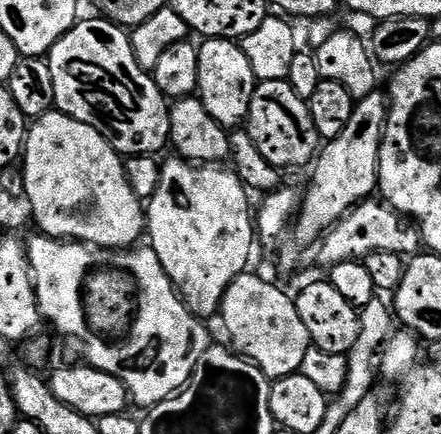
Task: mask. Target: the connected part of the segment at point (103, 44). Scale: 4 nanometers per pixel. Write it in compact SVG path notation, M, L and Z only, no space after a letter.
M84 17L76 22L69 32L65 32L65 36L61 36L61 40L57 40L57 44L53 44L50 54L46 55L49 72L53 72L54 109L101 132L120 156L158 155L158 150L168 149L171 140L169 99L157 88L154 77L143 70L141 64L137 64L130 33L110 18L94 17Z

